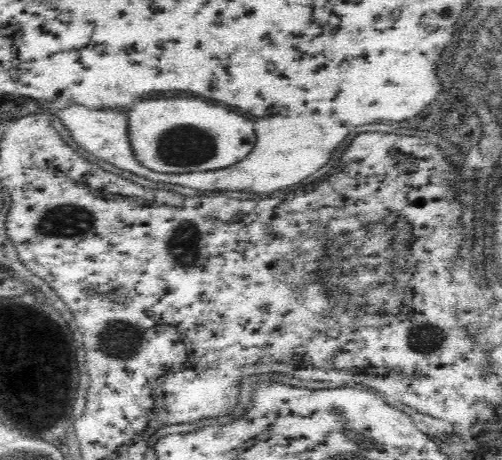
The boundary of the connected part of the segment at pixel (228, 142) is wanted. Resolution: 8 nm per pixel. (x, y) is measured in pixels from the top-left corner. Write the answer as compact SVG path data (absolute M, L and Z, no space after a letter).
M160 98L136 102L126 114L128 140L134 157L154 172L208 172L234 166L254 146L252 122L202 100Z

